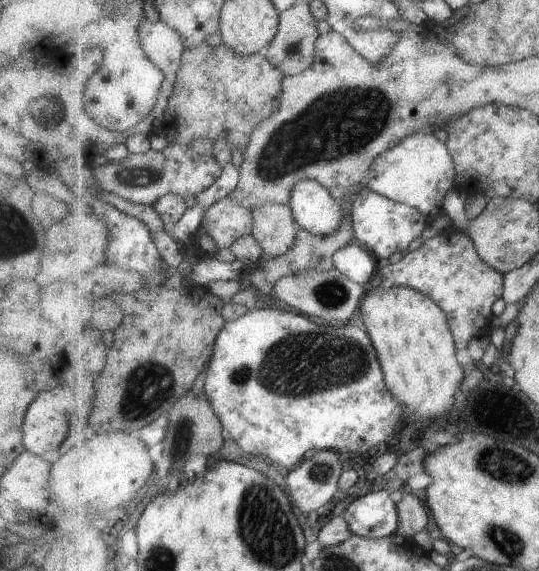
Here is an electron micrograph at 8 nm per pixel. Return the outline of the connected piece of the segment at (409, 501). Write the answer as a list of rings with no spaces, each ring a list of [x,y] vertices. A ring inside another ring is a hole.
[[[403,493],[403,498],[397,503],[400,520],[398,534],[412,539],[428,527],[428,509],[424,503],[414,493]]]

